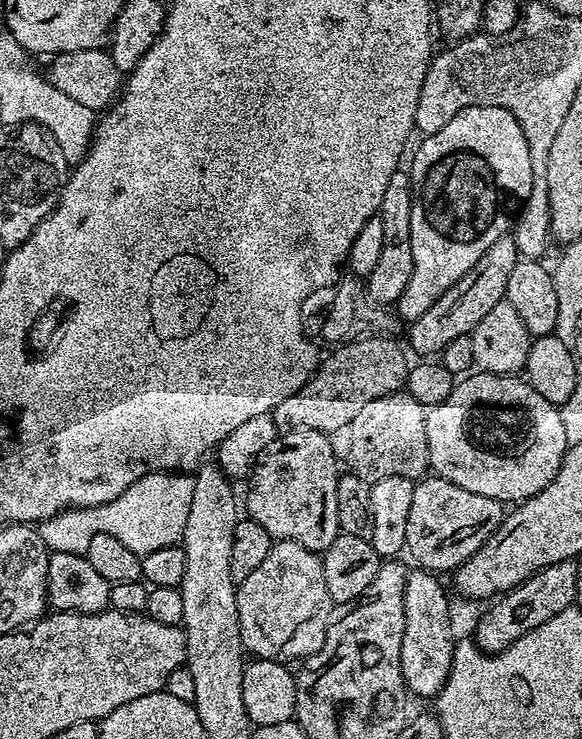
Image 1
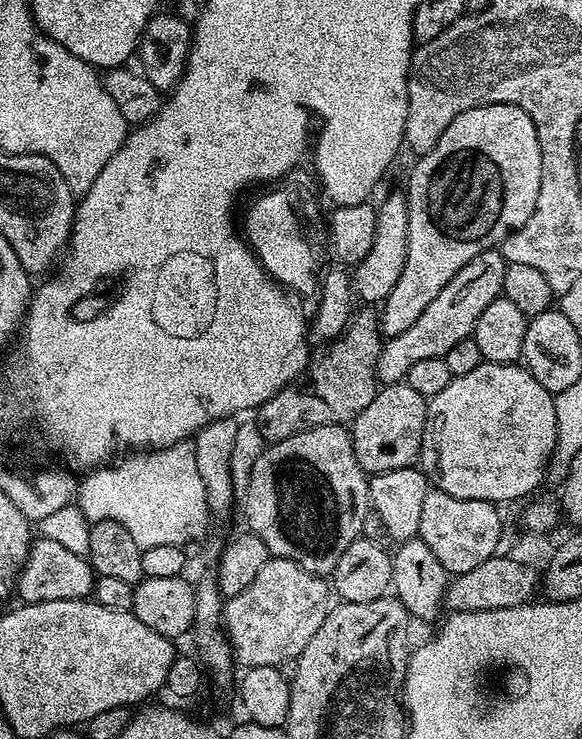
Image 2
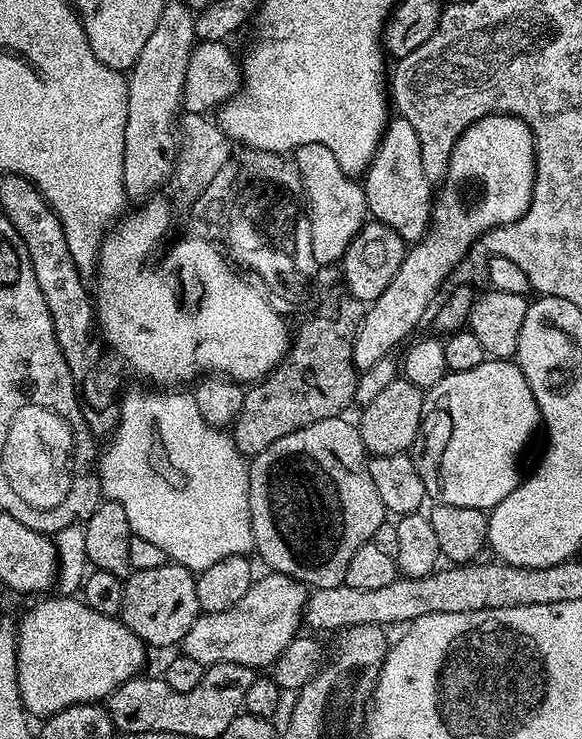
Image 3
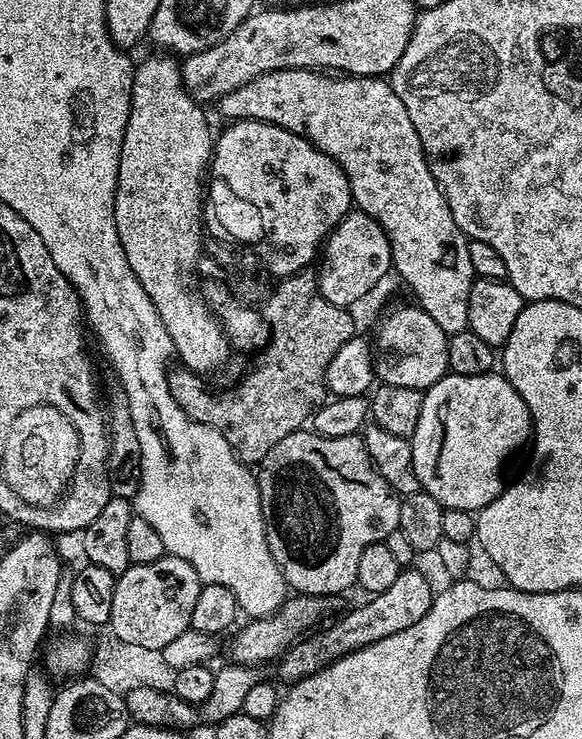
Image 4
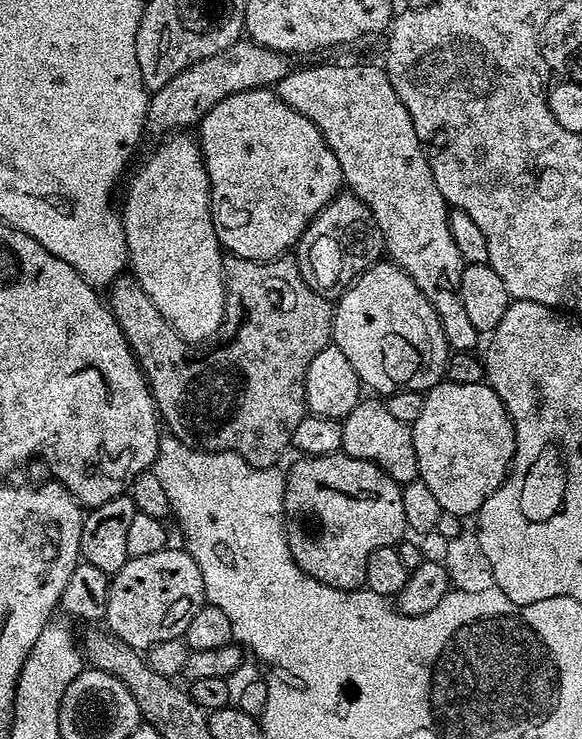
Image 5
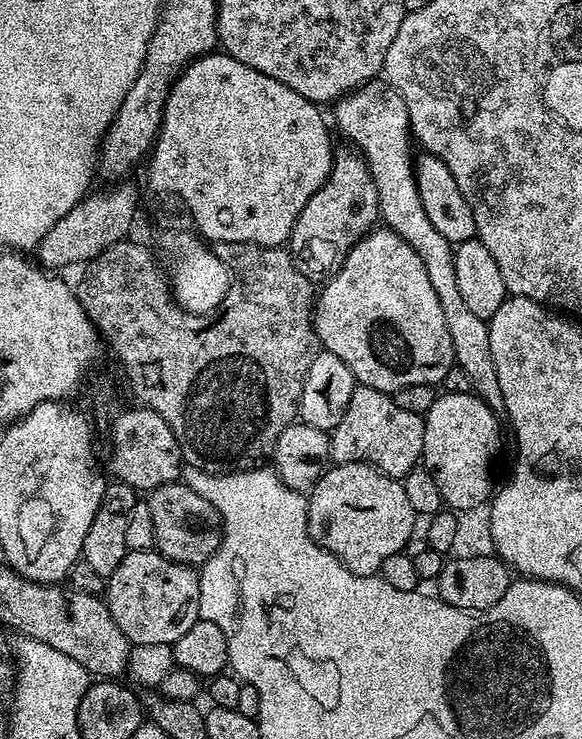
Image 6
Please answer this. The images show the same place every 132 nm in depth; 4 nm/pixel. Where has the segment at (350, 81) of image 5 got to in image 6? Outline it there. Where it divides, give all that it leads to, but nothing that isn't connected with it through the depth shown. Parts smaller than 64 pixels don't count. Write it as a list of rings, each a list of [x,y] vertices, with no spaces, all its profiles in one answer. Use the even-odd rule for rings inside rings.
[[[383,79],[369,80],[361,84],[359,88],[353,88],[347,94],[341,95],[335,101],[336,124],[340,132],[345,136],[347,143],[364,156],[368,163],[370,174],[378,186],[380,195],[380,220],[393,232],[397,232],[414,250],[418,250],[418,258],[426,266],[426,274],[430,274],[430,286],[434,286],[434,294],[438,294],[438,302],[442,302],[442,314],[446,317],[446,330],[450,330],[450,342],[454,346],[456,355],[455,367],[466,370],[466,378],[470,378],[472,392],[481,400],[492,407],[492,411],[500,414],[504,412],[504,399],[502,398],[502,386],[498,386],[498,370],[494,370],[494,354],[490,354],[490,330],[488,321],[478,318],[466,307],[466,301],[462,299],[462,293],[458,290],[458,278],[454,275],[454,246],[430,223],[426,209],[422,207],[422,198],[418,198],[418,186],[416,185],[416,173],[414,171],[414,140],[410,135],[408,115],[406,114],[406,102],[402,102],[402,94],[394,90],[392,85]]]

